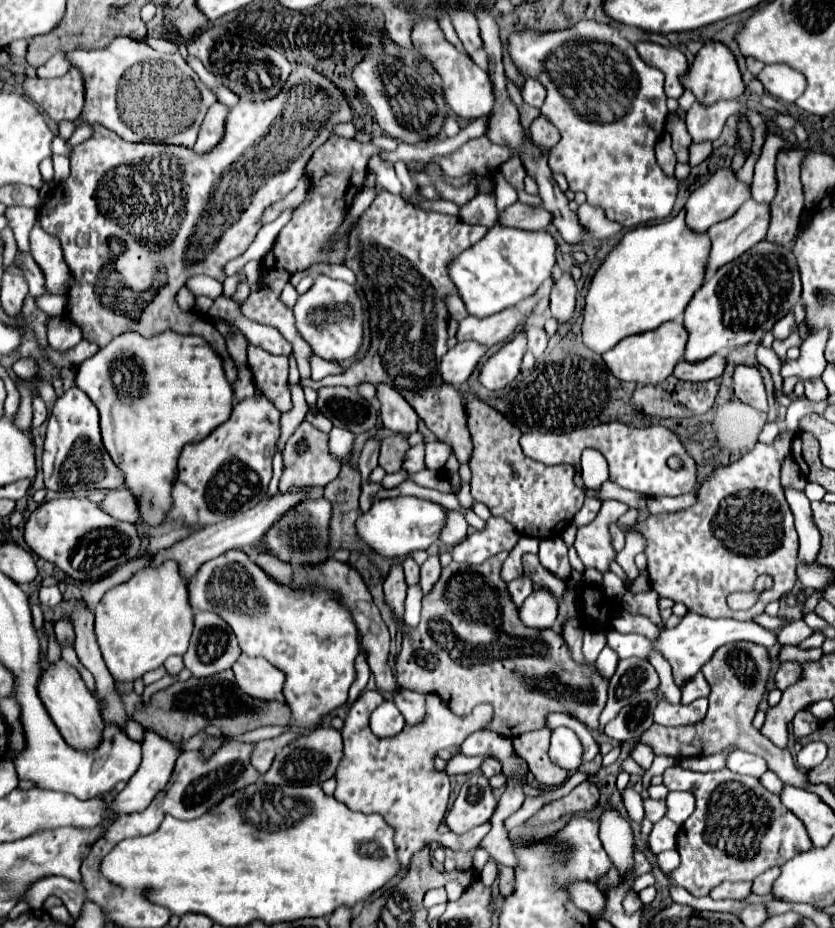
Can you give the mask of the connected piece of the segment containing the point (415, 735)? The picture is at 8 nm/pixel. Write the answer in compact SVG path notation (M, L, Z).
M366 690L346 716L342 728L344 758L334 776L338 782L334 798L350 810L380 814L386 824L394 828L398 862L406 868L412 854L438 836L436 828L446 812L450 778L434 768L436 752L448 746L458 746L472 732L486 728L494 718L494 710L490 704L478 704L470 716L456 716L446 704L442 704L442 700L438 700L438 696L426 694L426 714L422 722L412 726L406 724L404 730L392 738L378 738L368 726L376 704L382 704L382 694Z

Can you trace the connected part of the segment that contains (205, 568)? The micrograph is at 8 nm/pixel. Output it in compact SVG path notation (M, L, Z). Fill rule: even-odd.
M228 550L204 562L188 580L188 596L194 610L214 612L232 628L246 656L262 656L286 676L282 694L294 712L290 722L294 730L254 744L250 762L264 774L280 748L296 738L300 730L314 728L324 714L348 700L348 688L356 678L354 660L360 654L358 628L338 592L318 586L296 590L276 582L242 550Z

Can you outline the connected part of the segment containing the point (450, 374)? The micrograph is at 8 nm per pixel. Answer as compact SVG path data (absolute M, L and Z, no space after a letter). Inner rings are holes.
M458 342L454 348L446 352L446 356L442 356L442 378L452 386L460 386L474 372L486 350L486 346L476 342Z

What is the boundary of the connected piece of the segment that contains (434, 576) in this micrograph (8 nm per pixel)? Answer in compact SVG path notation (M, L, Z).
M428 556L428 560L420 566L420 586L422 586L422 590L424 590L424 594L426 592L430 592L430 588L434 586L434 582L438 580L438 576L440 576L440 556Z

